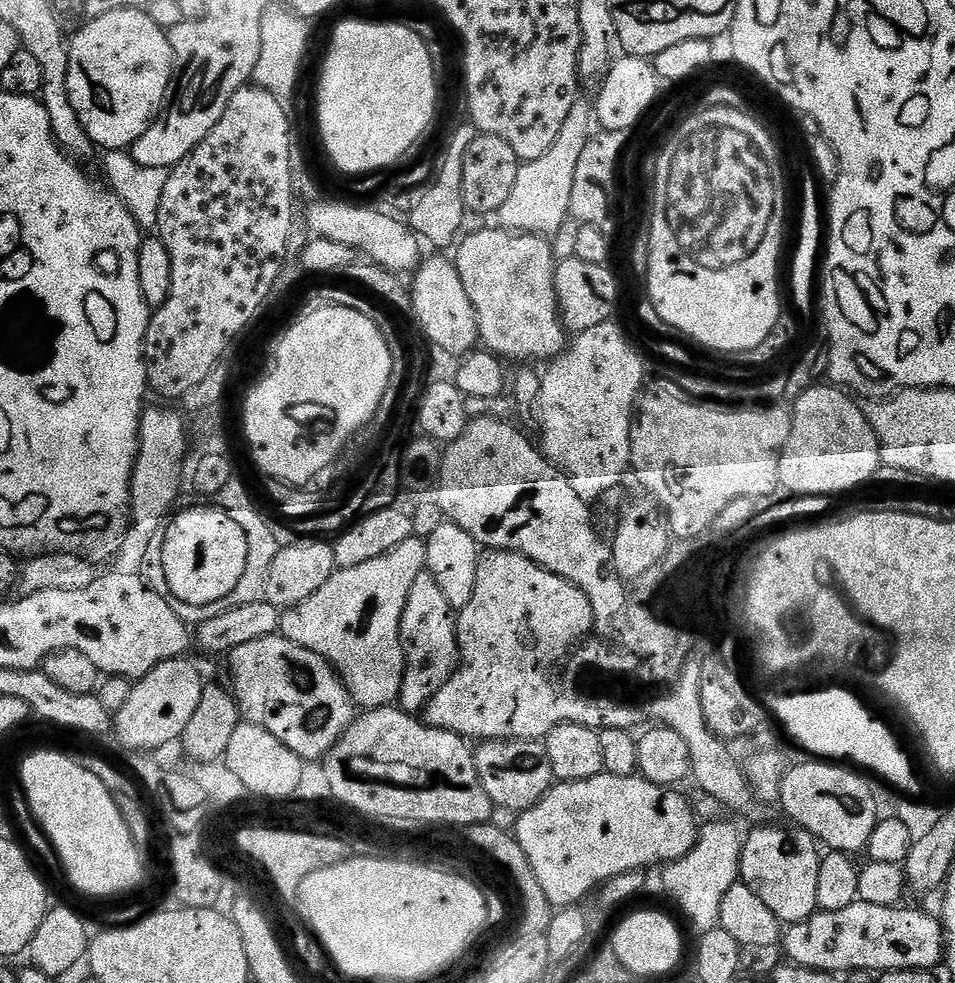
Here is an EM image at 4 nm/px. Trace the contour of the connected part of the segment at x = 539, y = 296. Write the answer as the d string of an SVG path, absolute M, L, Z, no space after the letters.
M485 226L481 232L467 233L467 235L455 245L455 248L457 248L456 256L454 255L454 263L458 274L462 278L462 286L466 286L466 294L470 298L470 302L476 311L476 325L480 331L478 337L479 343L483 345L487 351L492 352L496 357L503 358L505 361L522 360L518 362L536 362L532 360L544 360L543 362L551 362L555 360L566 347L566 329L563 320L560 319L560 308L556 304L556 266L558 256L552 253L552 248L548 243L549 241L545 239L545 237L530 232L514 232L505 230L499 226L493 226L493 228L492 226Z

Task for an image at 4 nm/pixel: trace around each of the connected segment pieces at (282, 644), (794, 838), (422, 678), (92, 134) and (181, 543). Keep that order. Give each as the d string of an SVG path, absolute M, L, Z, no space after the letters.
M277 634L266 638L254 638L254 642L246 642L246 646L238 646L233 652L227 653L226 660L228 660L228 672L232 675L230 691L236 697L236 704L240 707L241 717L247 723L262 726L262 730L270 730L270 734L274 734L274 738L278 738L278 742L290 746L290 750L294 750L294 754L298 754L300 759L305 762L311 762L311 760L316 760L316 762L323 761L324 757L328 755L328 751L342 738L342 734L346 729L356 721L358 709L335 667L329 664L327 660L323 660L318 654L314 654L294 642L290 642L285 636Z
M756 826L751 829L753 832L749 836L747 834L743 837L739 879L746 886L750 886L750 890L754 890L754 894L758 894L758 898L762 898L766 906L770 906L770 910L774 910L774 914L781 922L785 925L797 924L817 911L818 870L822 859L822 848L806 829L795 826L780 827Z
M423 572L410 586L406 610L402 610L400 645L404 651L404 677L399 707L413 714L423 713L428 703L446 686L458 663L458 616L446 602L446 594L438 587L434 574Z
M139 8L114 10L89 19L86 24L73 40L71 37L68 44L70 102L74 102L78 122L82 122L86 134L97 149L102 148L105 153L131 149L160 117L162 105L169 99L176 67L172 43L168 41L168 32L160 28L147 11Z
M207 507L177 511L167 521L168 528L163 529L162 564L166 566L168 588L174 598L192 606L206 606L226 598L241 581L246 567L247 542L242 526L228 512Z

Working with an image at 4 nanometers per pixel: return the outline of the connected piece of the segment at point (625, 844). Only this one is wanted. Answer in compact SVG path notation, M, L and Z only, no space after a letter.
M603 771L599 776L586 778L585 780L566 780L553 783L552 788L536 803L534 807L525 812L519 813L516 818L516 831L514 833L517 842L522 846L534 874L538 878L538 886L542 886L542 894L552 903L553 909L559 910L571 908L579 905L584 895L593 888L599 889L606 880L613 879L616 875L622 875L623 872L638 871L640 869L651 869L651 864L661 862L671 862L681 859L695 845L698 831L698 821L696 813L692 811L687 795L679 796L679 791L672 788L663 788L654 782L644 779L637 774L635 776L615 776L609 772Z

